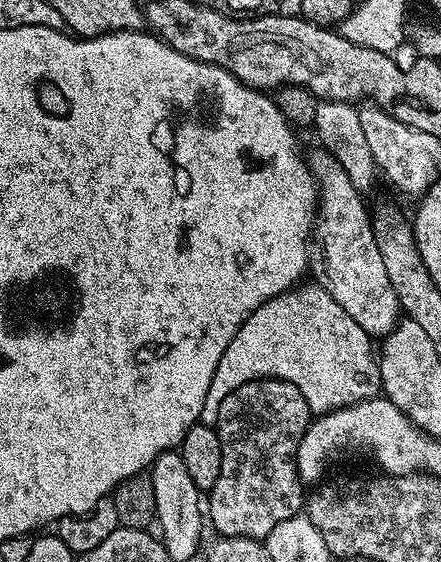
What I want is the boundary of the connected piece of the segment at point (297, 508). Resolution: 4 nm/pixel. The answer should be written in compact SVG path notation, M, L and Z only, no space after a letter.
M250 381L225 395L217 422L221 439L221 475L217 475L217 483L209 491L211 502L205 505L210 528L212 525L219 537L266 539L277 523L300 516L305 505L305 485L299 480L297 453L312 420L313 414L305 395L301 395L301 391L297 391L297 387L288 381Z

